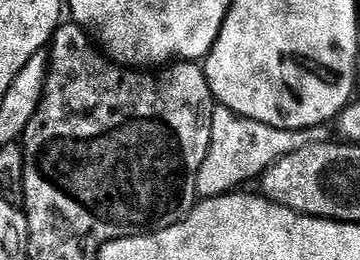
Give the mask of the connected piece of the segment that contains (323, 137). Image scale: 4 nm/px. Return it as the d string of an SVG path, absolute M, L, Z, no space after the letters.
M214 106L211 121L211 145L207 149L207 157L203 157L203 165L199 165L198 200L232 195L238 189L244 188L241 187L244 183L249 183L252 179L253 182L260 180L266 169L274 167L283 157L291 153L299 153L299 149L307 149L307 145L328 143L334 135L334 128L324 123L294 131L279 129L243 117L226 107Z

